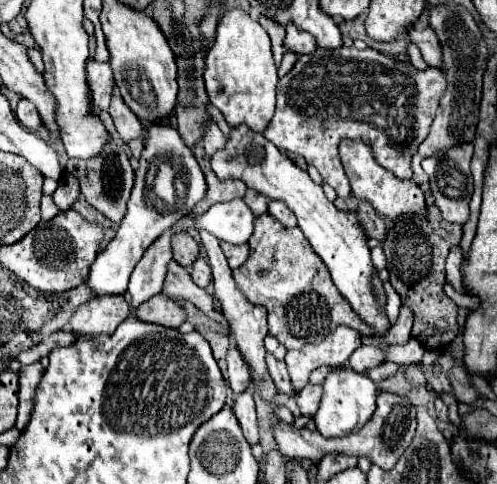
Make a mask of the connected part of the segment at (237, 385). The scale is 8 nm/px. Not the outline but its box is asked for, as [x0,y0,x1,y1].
[227,345,251,393]

